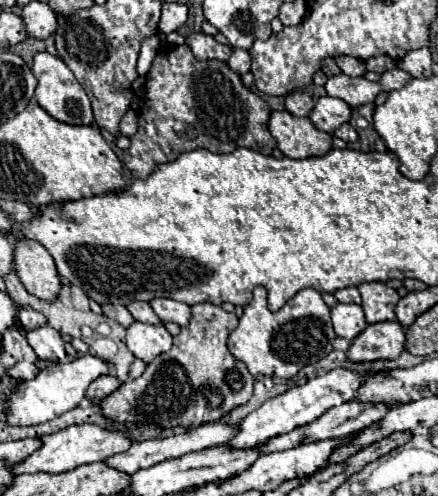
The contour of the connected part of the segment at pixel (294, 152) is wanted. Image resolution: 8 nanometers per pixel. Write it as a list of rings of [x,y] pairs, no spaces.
[[[288,110],[272,112],[268,130],[276,138],[280,152],[288,158],[324,156],[332,148],[328,132],[320,132],[310,118],[292,116]]]

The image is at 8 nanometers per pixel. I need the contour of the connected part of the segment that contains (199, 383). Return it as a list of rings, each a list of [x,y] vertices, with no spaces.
[[[194,304],[190,324],[174,338],[172,348],[156,356],[140,378],[124,382],[100,402],[104,416],[128,422],[130,426],[144,422],[154,422],[164,428],[200,426],[216,422],[232,408],[246,404],[254,392],[254,376],[226,346],[228,334],[236,324],[238,316],[234,312],[226,312],[214,304]]]

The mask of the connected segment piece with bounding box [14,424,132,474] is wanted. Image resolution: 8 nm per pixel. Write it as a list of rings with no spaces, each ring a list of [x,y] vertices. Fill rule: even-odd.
[[[80,424],[80,426],[68,426],[56,434],[42,436],[42,448],[36,450],[32,456],[28,456],[22,464],[14,466],[14,474],[24,474],[24,472],[50,472],[50,474],[60,474],[68,472],[76,466],[106,460],[108,456],[126,452],[132,446],[132,440],[128,438],[126,432],[120,430],[108,430],[100,428],[98,424]]]

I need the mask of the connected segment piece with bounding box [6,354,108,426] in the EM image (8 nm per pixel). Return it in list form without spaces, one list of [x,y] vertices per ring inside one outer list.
[[[92,354],[78,356],[68,364],[50,364],[48,368],[40,370],[34,380],[20,382],[20,386],[12,392],[8,400],[10,406],[6,408],[6,420],[8,424],[14,426],[30,426],[30,424],[42,424],[56,416],[62,416],[64,412],[76,408],[90,382],[94,382],[104,374],[108,374],[108,362]]]

